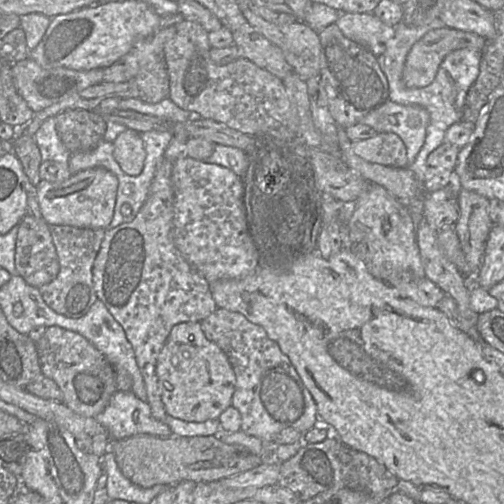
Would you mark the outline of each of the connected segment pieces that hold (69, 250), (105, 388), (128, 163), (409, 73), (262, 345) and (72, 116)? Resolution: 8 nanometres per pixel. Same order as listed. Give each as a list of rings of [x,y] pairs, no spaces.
[[[68,225],[49,226],[59,261],[59,273],[48,284],[39,287],[45,303],[59,314],[80,318],[98,299],[93,284],[93,266],[107,229],[80,228]]]
[[[49,326],[35,342],[42,374],[52,379],[63,394],[63,403],[86,417],[96,417],[118,391],[116,370],[107,358],[84,336],[59,326]]]
[[[128,128],[118,135],[113,146],[114,157],[123,171],[131,176],[139,175],[146,156],[141,134]]]
[[[439,22],[430,25],[434,25],[435,27],[425,33],[423,37],[412,46],[406,57],[402,80],[409,88],[423,88],[432,83],[440,63],[451,51],[468,48],[481,52],[487,42],[475,33],[449,28]]]
[[[217,307],[214,312],[200,323],[206,338],[216,343],[223,350],[233,367],[236,385],[232,397],[232,406],[238,409],[241,414],[241,430],[262,440],[263,448],[260,454],[262,463],[276,461],[276,449],[279,445],[275,443],[275,436],[281,430],[291,427],[304,434],[319,423],[315,400],[288,356],[281,351],[275,341],[268,337],[262,326],[250,322],[239,312],[229,311],[220,307]]]
[[[70,109],[54,118],[57,134],[70,153],[90,152],[104,140],[106,121],[96,110]]]

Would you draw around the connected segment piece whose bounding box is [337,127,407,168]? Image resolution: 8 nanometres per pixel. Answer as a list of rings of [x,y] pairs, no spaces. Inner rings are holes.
[[[338,127],[338,153],[351,150],[355,155],[370,163],[395,168],[407,167],[406,147],[394,133],[378,133],[376,136],[350,141],[343,128]]]

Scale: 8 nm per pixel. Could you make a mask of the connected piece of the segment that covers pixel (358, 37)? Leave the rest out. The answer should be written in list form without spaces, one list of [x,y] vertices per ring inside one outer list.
[[[344,13],[335,22],[348,39],[366,47],[377,58],[394,36],[394,27],[382,23],[372,13]]]

